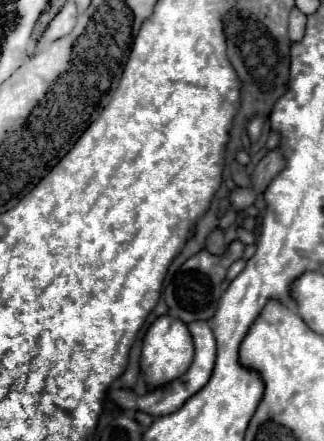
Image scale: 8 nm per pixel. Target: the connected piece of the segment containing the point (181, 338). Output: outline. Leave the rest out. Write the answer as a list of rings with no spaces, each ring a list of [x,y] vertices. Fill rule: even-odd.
[[[160,316],[146,332],[142,342],[142,354],[140,354],[140,372],[148,384],[150,390],[156,390],[176,378],[180,378],[194,358],[194,344],[192,336],[186,328],[186,324],[180,318],[174,316]]]

